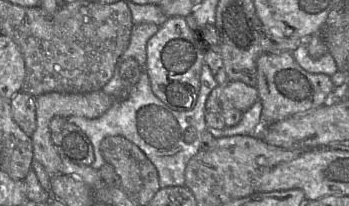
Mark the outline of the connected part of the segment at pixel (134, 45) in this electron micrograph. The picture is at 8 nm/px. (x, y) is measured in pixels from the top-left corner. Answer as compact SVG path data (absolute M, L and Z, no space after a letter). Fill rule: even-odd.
M153 23L134 25L129 45L117 61L113 77L102 88L102 91L115 98L114 104L102 116L87 119L70 116L67 122L79 127L89 138L94 149L94 162L91 167L99 170L105 164L100 151L103 139L109 136L122 136L135 144L155 166L159 176L159 187L167 188L185 186L185 169L189 160L200 151L202 135L206 132L206 101L218 83L210 68L204 63L201 69L200 90L195 106L188 111L170 109L153 93L146 71L147 42L159 30ZM128 59L134 59L142 68L138 83L129 89L123 89L121 66Z

